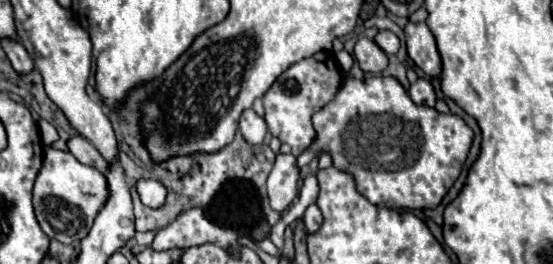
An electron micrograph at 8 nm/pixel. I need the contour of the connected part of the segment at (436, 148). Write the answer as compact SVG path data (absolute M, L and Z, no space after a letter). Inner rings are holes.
M366 75L362 81L348 77L336 97L312 117L316 141L308 153L296 159L298 167L308 165L316 153L330 151L334 167L348 171L356 179L356 187L368 201L386 209L434 209L460 175L462 163L472 143L472 131L456 115L442 115L430 107L418 107L394 77Z

